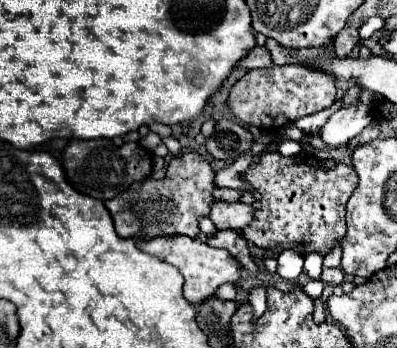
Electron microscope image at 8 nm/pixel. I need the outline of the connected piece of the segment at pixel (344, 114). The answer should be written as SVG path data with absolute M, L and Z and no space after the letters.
M364 103L342 107L322 127L322 141L330 149L338 149L346 145L352 137L356 137L370 123L372 123L372 107Z

